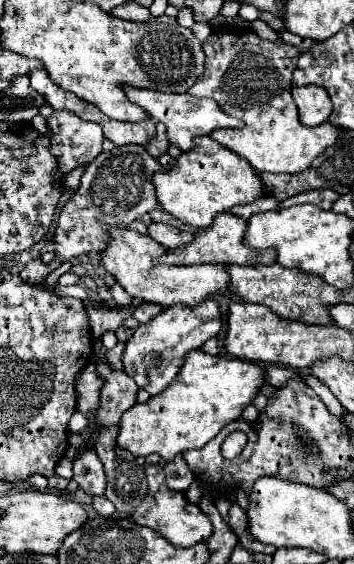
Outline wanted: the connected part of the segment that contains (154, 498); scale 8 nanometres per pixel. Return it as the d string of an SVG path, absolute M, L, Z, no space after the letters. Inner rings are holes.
M145 464L145 474L147 474L149 490L147 490L147 496L143 498L143 504L139 504L139 508L131 514L131 518L139 526L153 528L155 532L165 536L175 546L187 548L187 546L193 546L197 542L207 540L213 532L213 526L211 526L211 520L201 512L199 504L189 502L185 492L171 490L165 484L165 474L163 474L163 468L159 464Z

